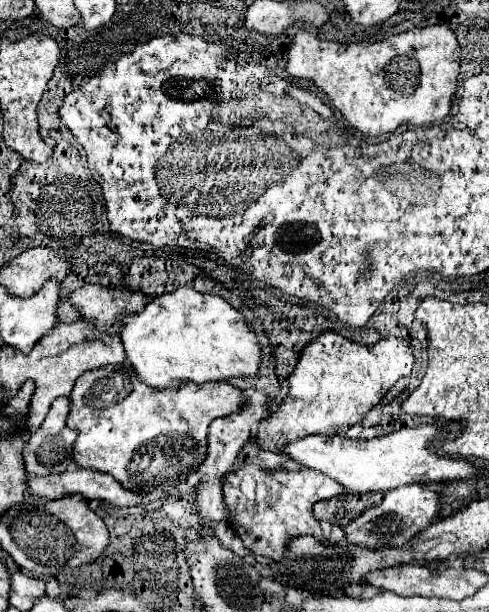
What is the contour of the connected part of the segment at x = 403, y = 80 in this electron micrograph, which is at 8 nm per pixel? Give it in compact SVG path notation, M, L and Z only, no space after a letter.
M443 23L379 43L355 43L355 47L321 41L309 31L297 31L289 49L287 73L293 79L307 79L299 80L299 87L313 90L315 85L318 96L337 109L336 118L343 121L345 117L346 125L363 133L367 143L383 143L409 127L431 125L449 115L458 90L459 51L457 37Z

